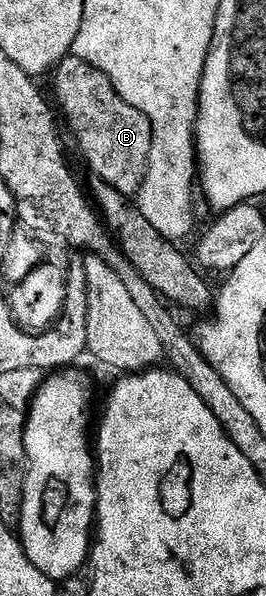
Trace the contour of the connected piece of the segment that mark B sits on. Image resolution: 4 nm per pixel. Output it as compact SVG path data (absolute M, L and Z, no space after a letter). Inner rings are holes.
M72 55L65 57L52 77L69 129L73 132L91 173L111 183L111 187L115 187L115 191L125 197L136 198L141 184L145 182L153 142L153 128L147 115L131 107L131 103L119 95L111 79L107 79L99 67L93 67L83 59Z

